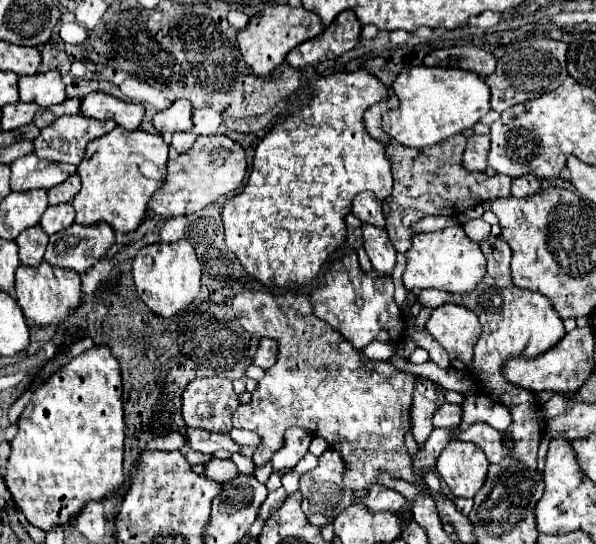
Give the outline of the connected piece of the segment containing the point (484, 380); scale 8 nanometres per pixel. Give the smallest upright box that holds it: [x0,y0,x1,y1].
[417,235,565,467]

